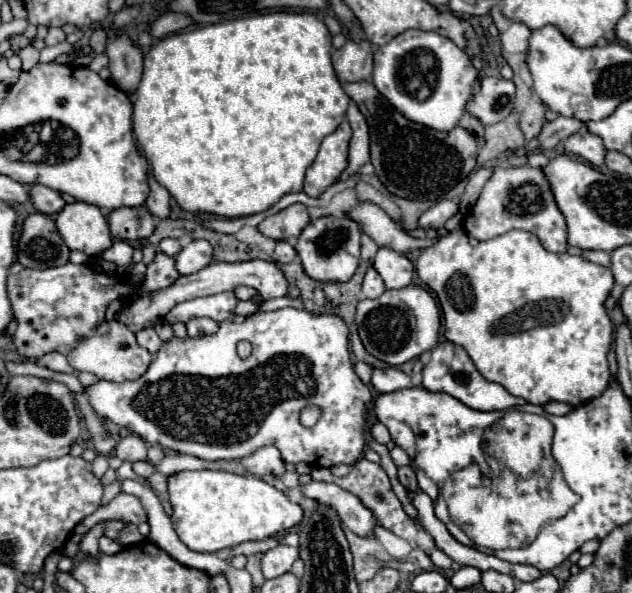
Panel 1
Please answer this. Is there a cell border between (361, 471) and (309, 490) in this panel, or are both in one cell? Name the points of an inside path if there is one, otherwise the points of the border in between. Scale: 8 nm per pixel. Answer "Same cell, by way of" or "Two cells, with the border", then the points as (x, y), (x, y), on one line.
Two cells, with the border (313, 480), (334, 483), (354, 493), (373, 511), (375, 517), (378, 517), (380, 524)

